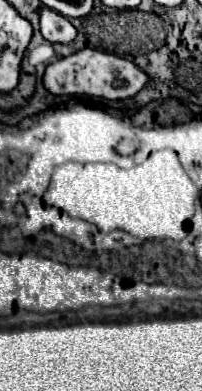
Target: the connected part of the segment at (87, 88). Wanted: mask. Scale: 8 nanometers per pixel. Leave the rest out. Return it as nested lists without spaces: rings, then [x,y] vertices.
[[[81,49],[47,65],[43,85],[53,95],[89,95],[103,99],[127,99],[145,87],[149,77],[131,61],[97,49]]]

